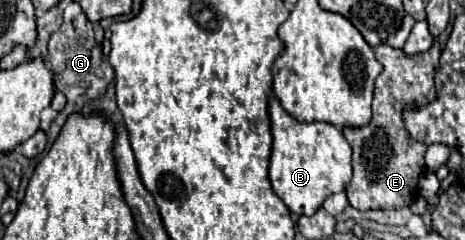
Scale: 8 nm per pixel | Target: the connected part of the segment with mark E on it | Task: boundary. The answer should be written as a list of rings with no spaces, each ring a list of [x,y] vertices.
[[[436,40],[428,52],[420,52],[414,56],[404,54],[404,50],[396,50],[388,44],[380,44],[374,48],[376,60],[384,66],[382,74],[374,84],[374,102],[372,102],[372,120],[366,126],[350,128],[344,126],[344,138],[352,146],[352,166],[354,176],[346,186],[346,194],[350,204],[356,210],[388,210],[410,206],[416,198],[418,178],[424,172],[424,152],[426,146],[410,138],[402,122],[402,108],[410,102],[424,106],[434,100],[434,70],[440,58],[440,42]]]

